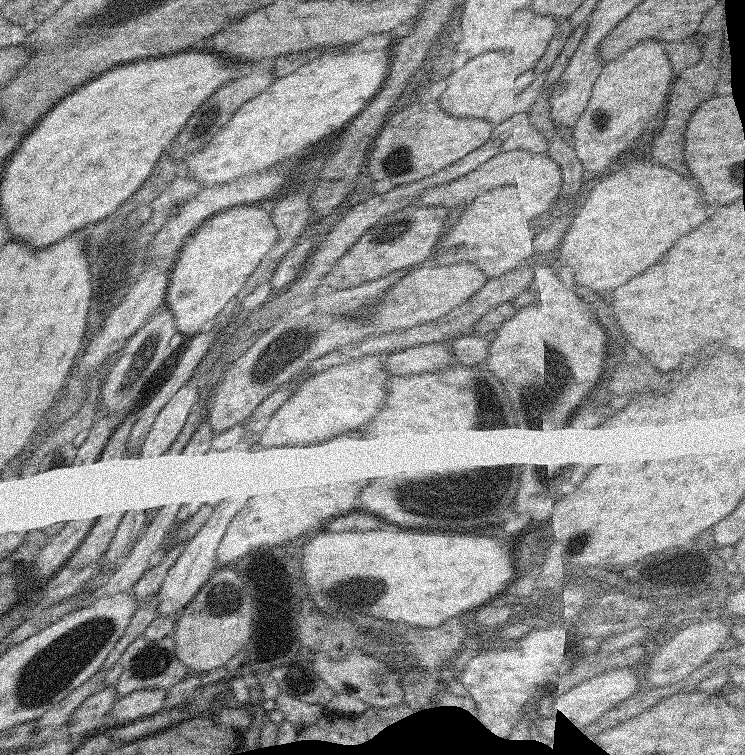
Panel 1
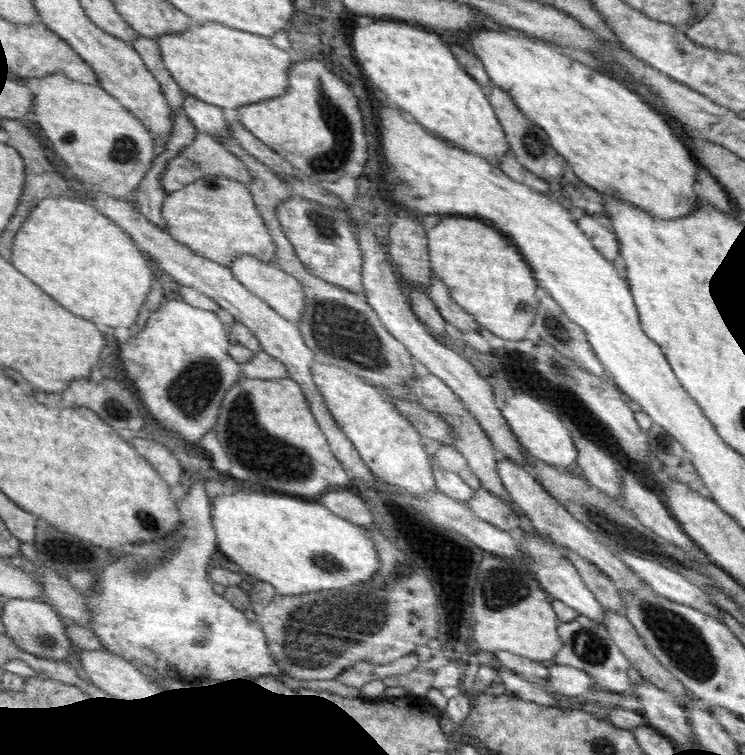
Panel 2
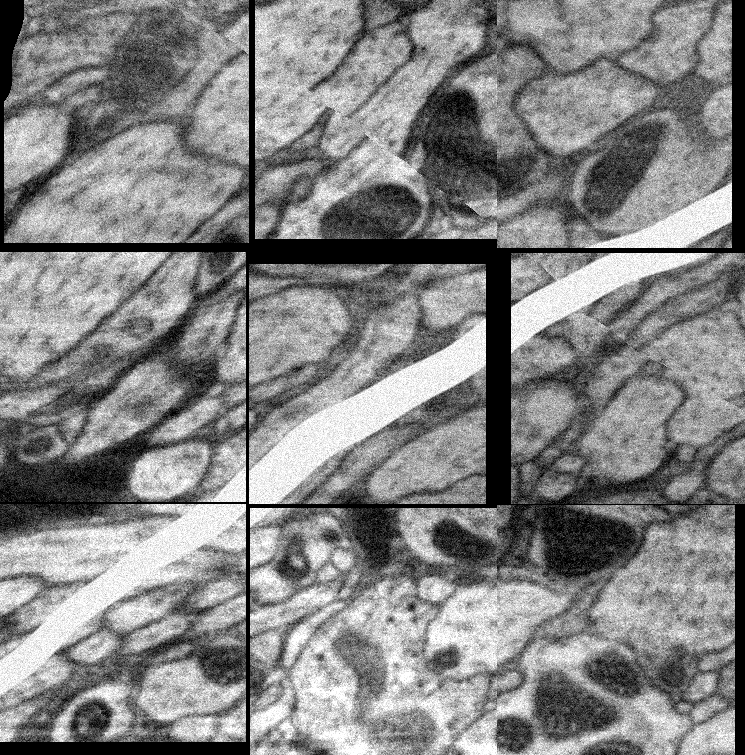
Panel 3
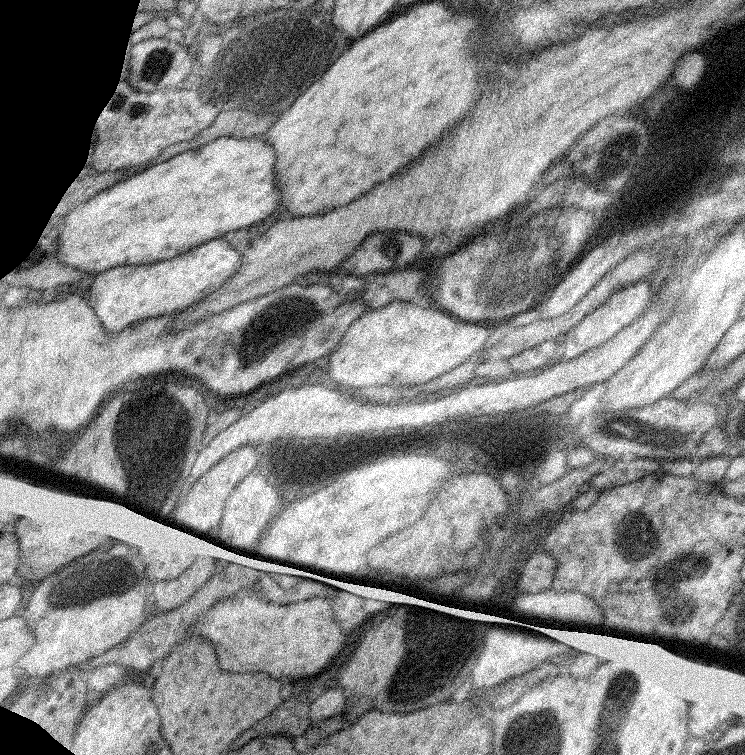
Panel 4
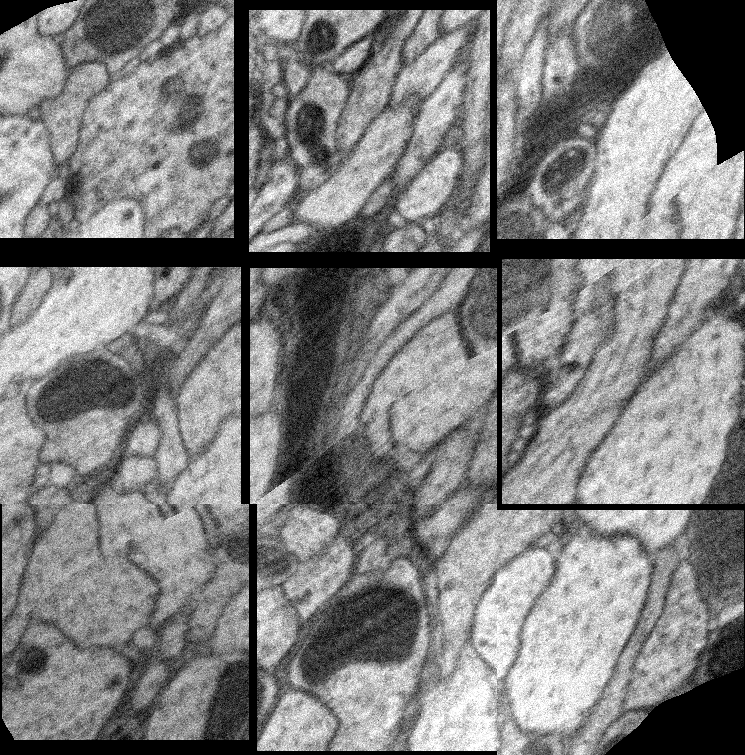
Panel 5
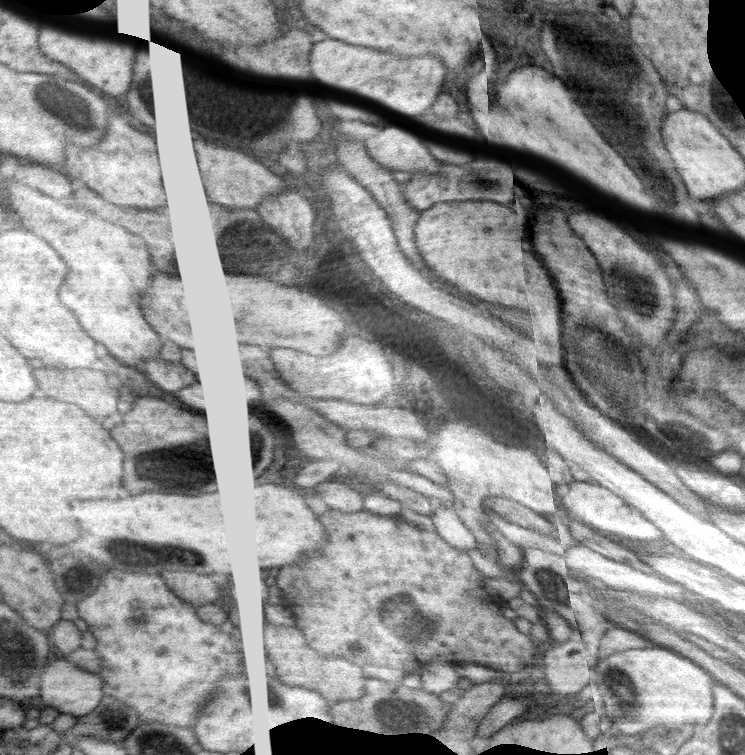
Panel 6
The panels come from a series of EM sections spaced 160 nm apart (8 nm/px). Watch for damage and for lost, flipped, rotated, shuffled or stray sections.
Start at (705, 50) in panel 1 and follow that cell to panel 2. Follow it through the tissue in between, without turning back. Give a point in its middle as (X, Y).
(39, 181)

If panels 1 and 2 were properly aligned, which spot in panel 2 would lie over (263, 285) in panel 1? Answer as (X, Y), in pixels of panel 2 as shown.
(440, 303)

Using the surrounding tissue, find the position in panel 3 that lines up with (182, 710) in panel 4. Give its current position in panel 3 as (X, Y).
(731, 340)

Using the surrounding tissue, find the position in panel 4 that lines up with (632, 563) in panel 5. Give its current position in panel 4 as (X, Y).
(219, 170)

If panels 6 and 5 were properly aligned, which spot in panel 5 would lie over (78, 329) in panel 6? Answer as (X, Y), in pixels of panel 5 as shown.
(90, 545)

